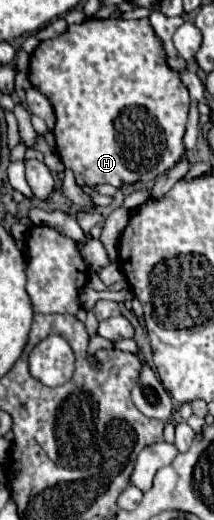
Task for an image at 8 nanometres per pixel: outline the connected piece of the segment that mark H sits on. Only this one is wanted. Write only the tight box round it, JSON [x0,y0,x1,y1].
[28,18,190,186]

